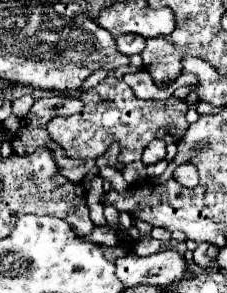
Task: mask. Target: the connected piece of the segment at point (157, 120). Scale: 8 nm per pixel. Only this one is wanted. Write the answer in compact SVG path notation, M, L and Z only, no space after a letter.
M109 74L105 82L83 92L81 100L85 108L79 114L53 118L47 124L49 136L65 148L69 158L99 158L111 146L111 142L117 140L121 144L121 164L131 164L135 160L141 160L141 154L151 140L161 138L167 144L177 144L189 126L185 120L185 112L189 110L189 106L183 100L139 100L133 90L113 74Z

